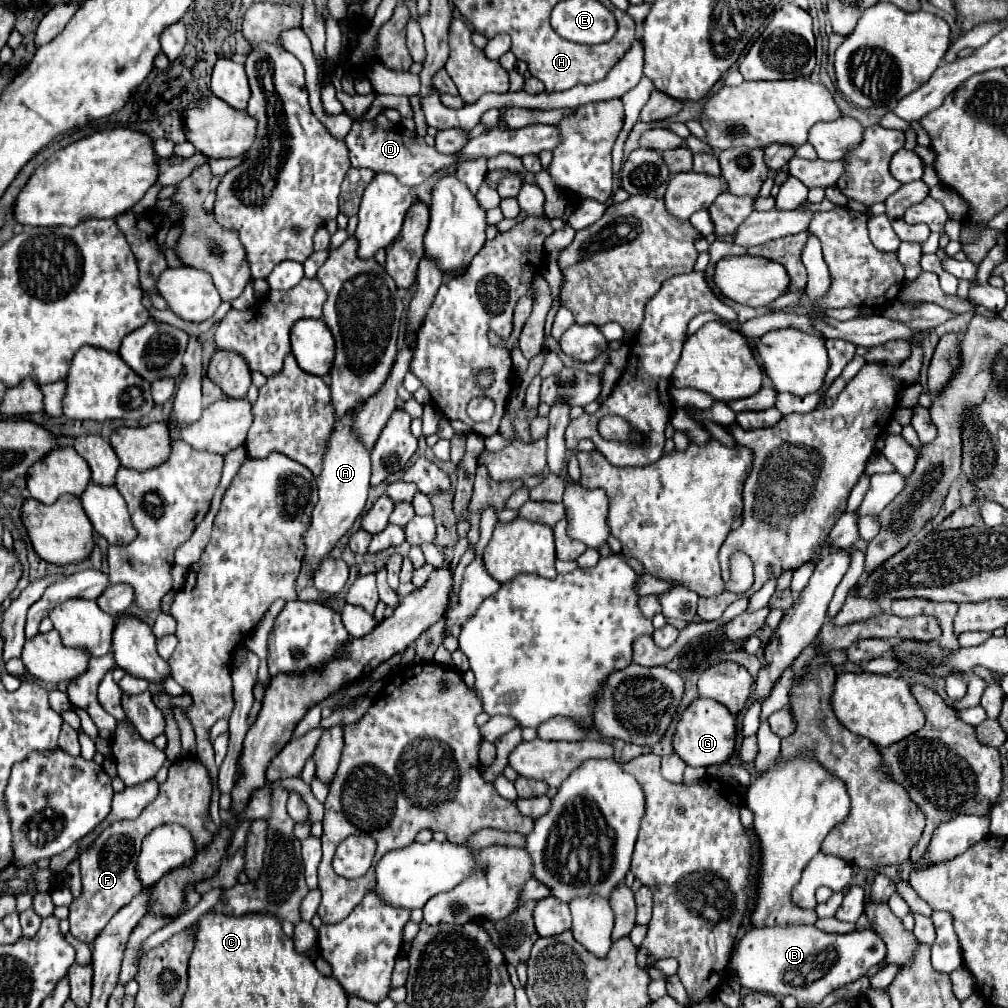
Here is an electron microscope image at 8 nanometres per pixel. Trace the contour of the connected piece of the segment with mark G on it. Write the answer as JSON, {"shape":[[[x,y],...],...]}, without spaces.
{"shape":[[[696,698],[686,706],[682,712],[682,718],[678,720],[676,734],[672,738],[674,752],[688,764],[688,766],[712,766],[712,764],[724,764],[732,752],[734,752],[734,736],[736,736],[736,720],[728,712],[726,706],[722,706],[716,700]]]}

